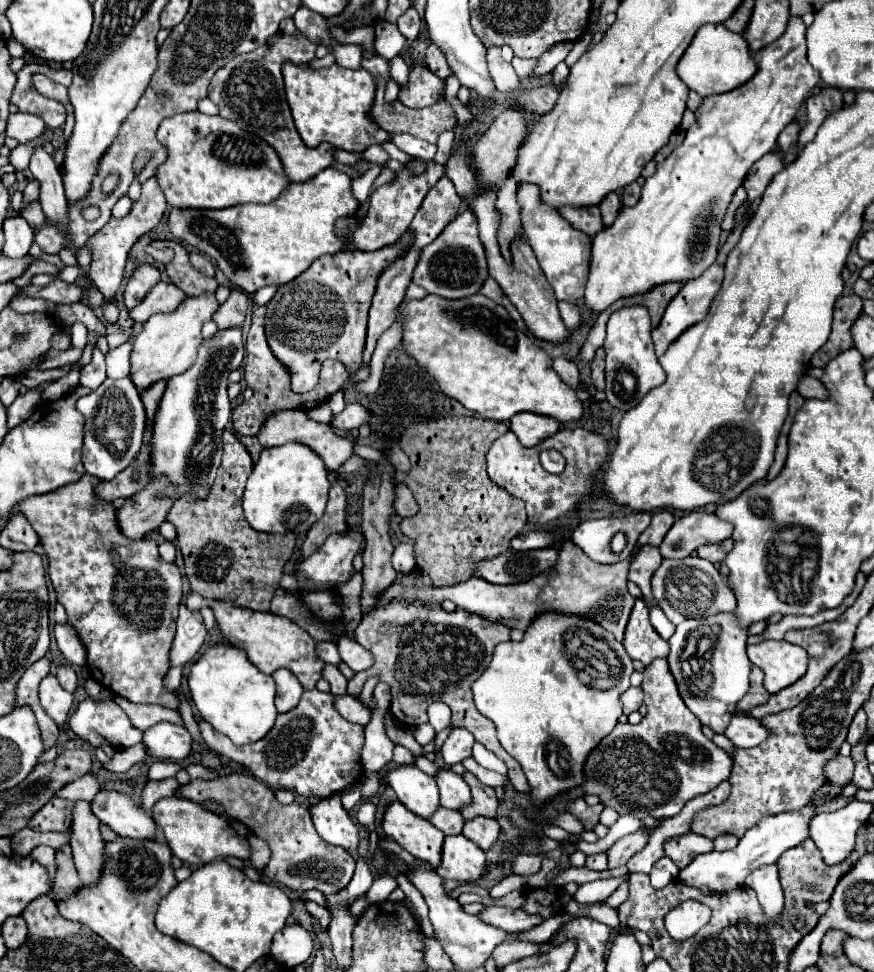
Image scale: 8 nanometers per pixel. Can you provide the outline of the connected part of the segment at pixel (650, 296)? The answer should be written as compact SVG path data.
M663 284L663 286L657 286L655 290L649 290L647 294L635 298L635 304L639 306L645 306L651 314L651 322L653 322L653 328L659 326L661 318L663 318L663 312L669 304L669 300L679 292L681 284Z

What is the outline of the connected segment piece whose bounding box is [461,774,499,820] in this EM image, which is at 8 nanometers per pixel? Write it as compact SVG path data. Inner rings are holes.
M465 774L465 782L471 788L473 794L473 804L469 808L463 808L463 818L465 820L473 820L475 816L483 816L483 818L495 818L497 816L497 796L495 790L481 784L473 774Z

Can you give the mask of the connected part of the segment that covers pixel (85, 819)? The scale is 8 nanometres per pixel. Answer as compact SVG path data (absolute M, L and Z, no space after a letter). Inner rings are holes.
M77 800L73 808L71 822L71 848L75 868L85 886L97 884L99 872L103 872L105 864L105 842L99 832L99 820L91 812L89 802Z

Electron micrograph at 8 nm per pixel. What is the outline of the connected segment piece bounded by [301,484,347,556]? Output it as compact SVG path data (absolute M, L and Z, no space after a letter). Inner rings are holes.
M335 484L329 490L327 510L325 510L323 518L309 530L301 552L305 556L313 554L329 534L343 534L345 530L347 530L347 522L345 522L345 492L343 492L341 486Z

